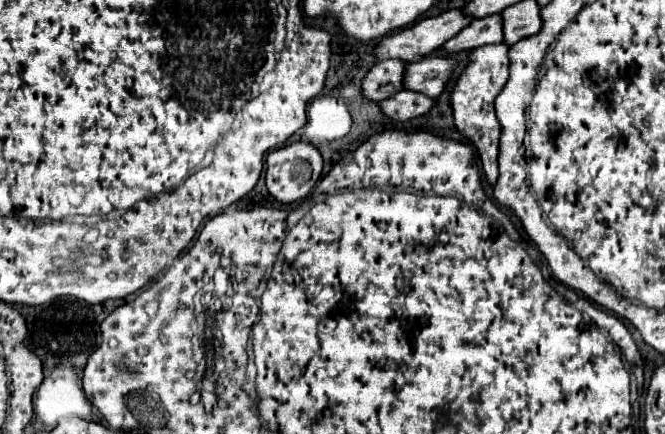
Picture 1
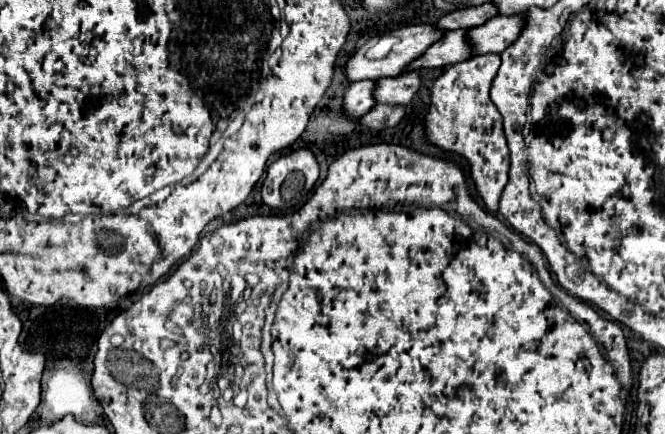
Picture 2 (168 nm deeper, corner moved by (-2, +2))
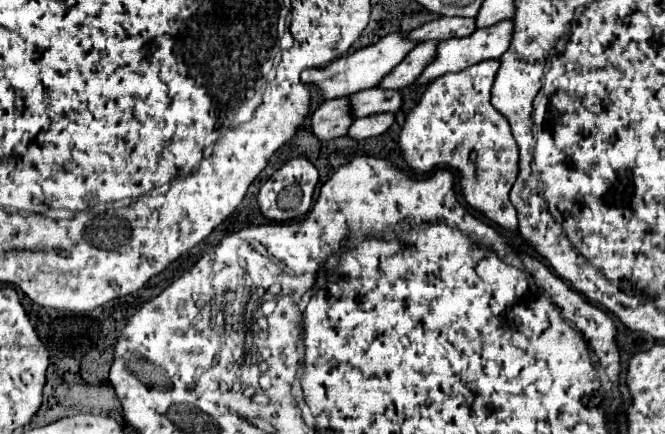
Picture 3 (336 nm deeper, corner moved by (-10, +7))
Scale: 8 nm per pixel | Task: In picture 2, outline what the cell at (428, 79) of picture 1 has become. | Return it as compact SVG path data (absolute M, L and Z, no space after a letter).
M404 73L398 77L386 77L376 81L374 89L374 101L376 105L408 105L416 91L420 89L420 75L414 73Z

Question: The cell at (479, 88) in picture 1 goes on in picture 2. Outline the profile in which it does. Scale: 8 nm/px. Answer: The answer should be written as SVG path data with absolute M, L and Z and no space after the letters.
M478 55L448 67L432 85L432 105L424 115L426 139L430 145L458 155L476 185L480 199L490 213L498 211L500 193L508 183L510 151L506 145L498 109L494 109L488 89L500 67L500 55Z

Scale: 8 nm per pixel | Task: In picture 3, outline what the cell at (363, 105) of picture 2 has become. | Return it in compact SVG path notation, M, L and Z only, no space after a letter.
M350 96L326 100L312 116L312 132L320 140L330 140L344 136L348 128L352 126L352 108L350 108Z

